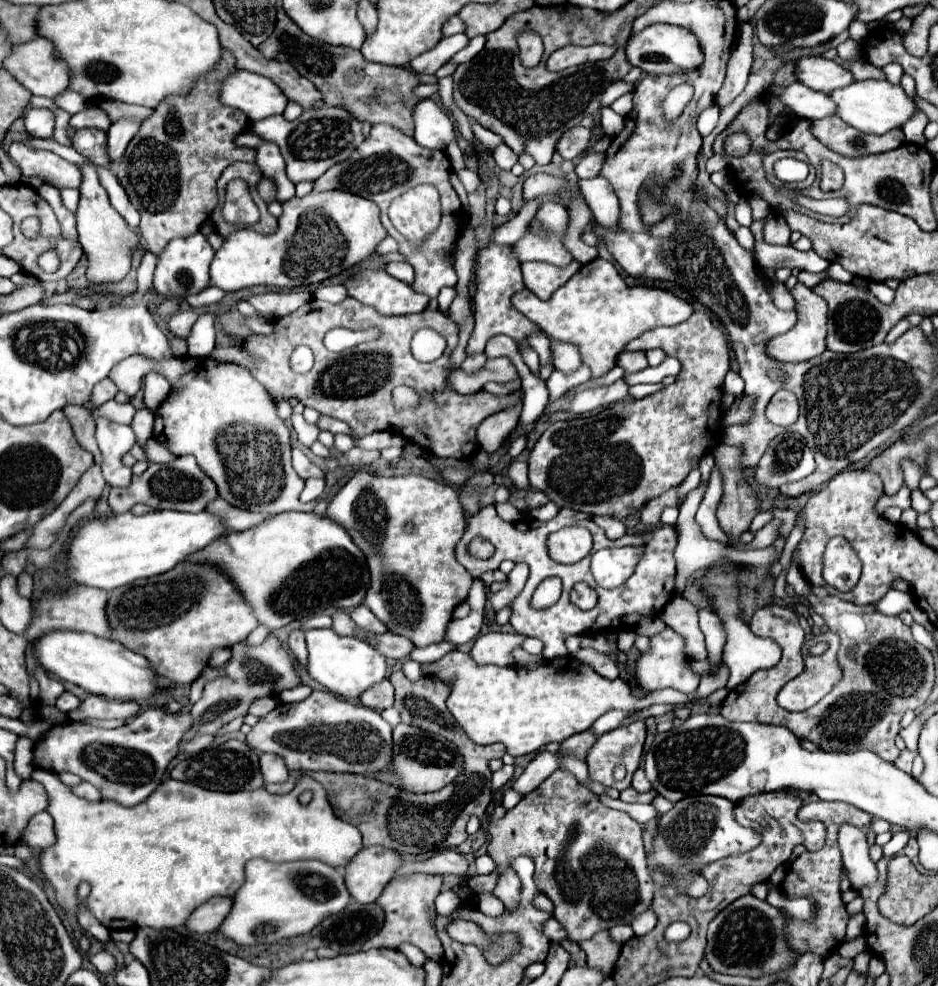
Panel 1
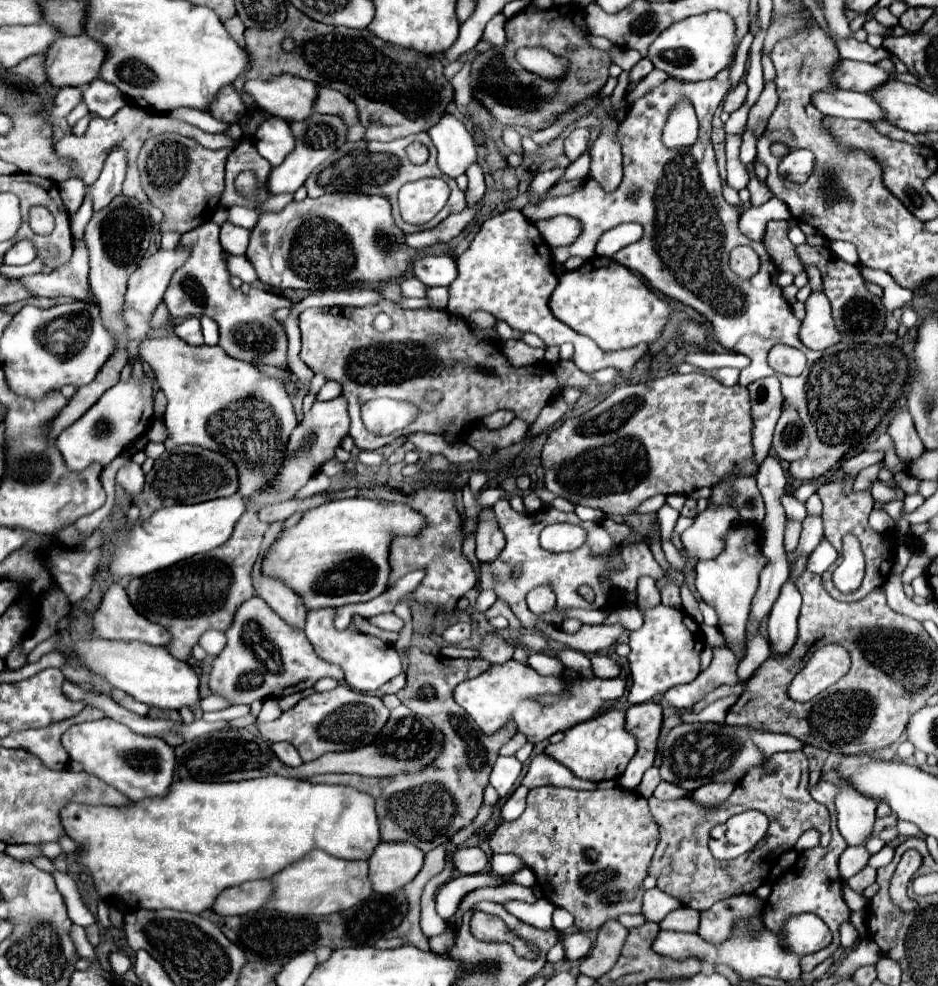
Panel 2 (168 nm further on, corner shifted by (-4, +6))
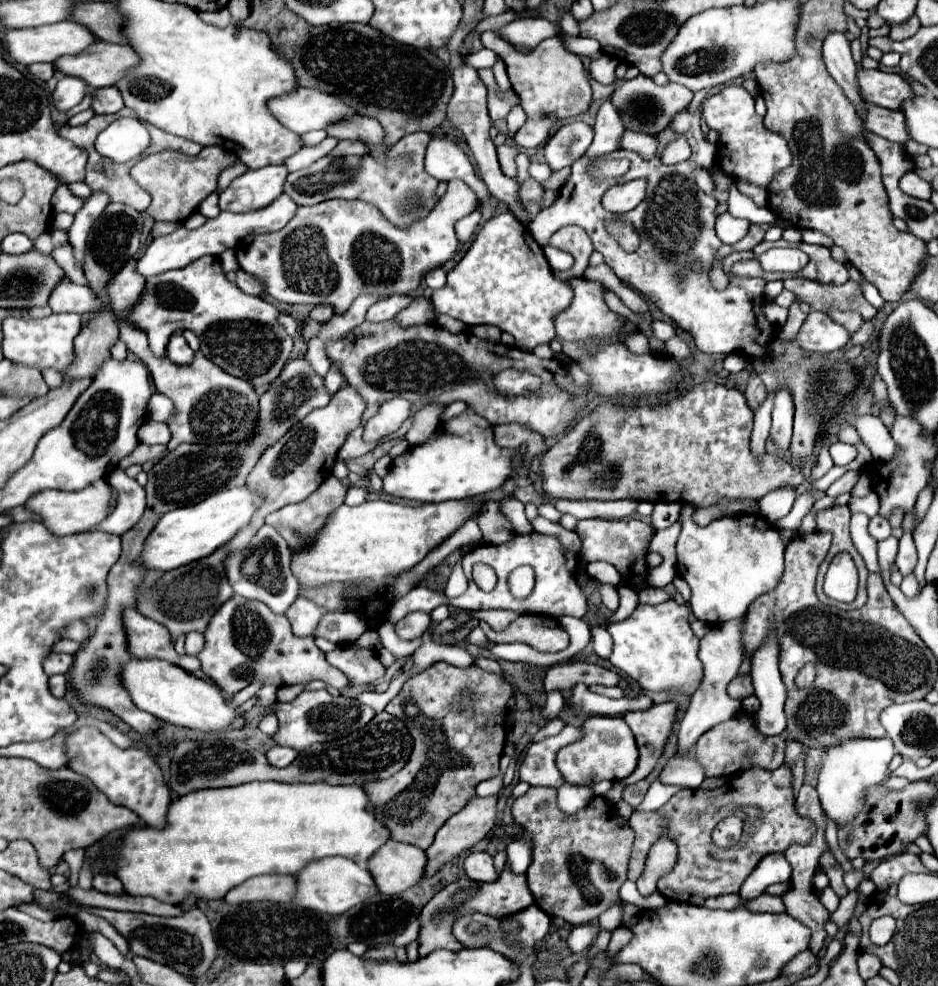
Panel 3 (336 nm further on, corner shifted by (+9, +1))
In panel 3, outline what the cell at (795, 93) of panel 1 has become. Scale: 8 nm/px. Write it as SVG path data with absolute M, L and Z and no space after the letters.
M872 103L866 105L866 119L864 119L864 129L870 133L876 133L888 141L904 145L910 139L908 127L906 127L906 117L900 111L876 107Z

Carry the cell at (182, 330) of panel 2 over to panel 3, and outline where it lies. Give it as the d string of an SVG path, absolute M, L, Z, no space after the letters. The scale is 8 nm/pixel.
M176 333L170 337L170 343L168 343L168 359L176 365L190 365L192 359L194 359L194 351L188 347L186 339Z

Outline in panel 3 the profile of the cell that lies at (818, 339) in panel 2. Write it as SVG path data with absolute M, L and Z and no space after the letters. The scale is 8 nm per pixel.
M810 311L808 319L798 331L796 343L814 353L832 353L846 347L850 341L850 333L836 321L832 321L822 311Z

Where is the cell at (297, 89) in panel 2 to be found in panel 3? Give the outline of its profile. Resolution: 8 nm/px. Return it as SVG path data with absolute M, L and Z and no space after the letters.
M306 87L296 89L292 95L272 99L268 107L272 107L272 115L276 115L284 127L298 135L314 129L328 129L330 125L356 115L356 109L346 105L336 95Z

